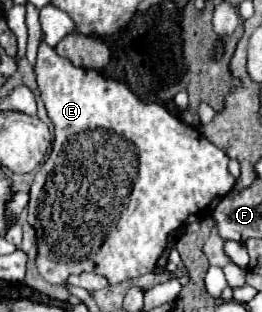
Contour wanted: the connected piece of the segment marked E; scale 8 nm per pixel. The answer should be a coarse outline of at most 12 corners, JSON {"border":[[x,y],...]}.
{"border":[[39,43],[49,283],[153,271],[227,153]]}

